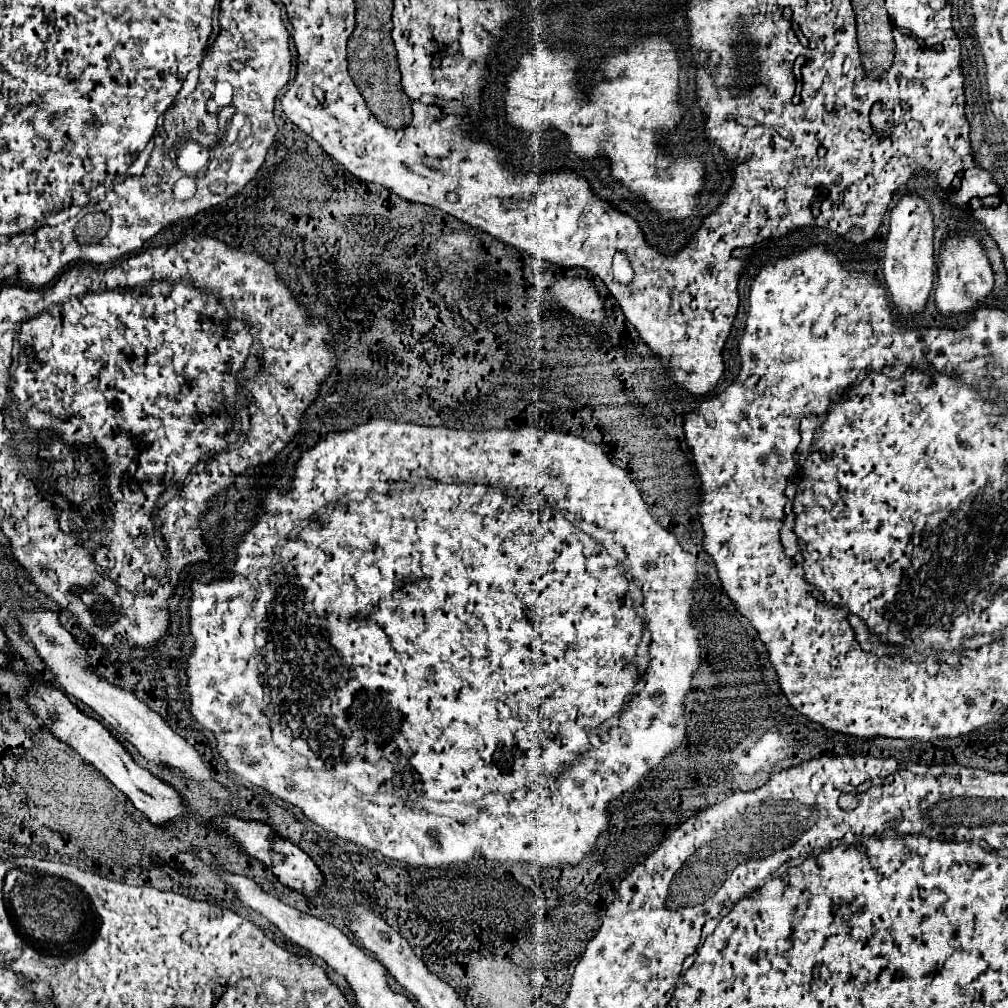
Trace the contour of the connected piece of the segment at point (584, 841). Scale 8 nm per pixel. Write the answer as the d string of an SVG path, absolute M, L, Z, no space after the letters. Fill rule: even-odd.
M375 419L375 421L369 421L369 423L367 423L367 425L357 425L357 427L353 427L353 429L351 429L351 431L345 431L345 433L329 433L329 435L325 435L325 439L321 439L321 441L319 441L319 443L317 443L317 445L315 445L315 447L313 447L313 449L309 449L309 451L305 451L305 453L303 453L303 455L301 455L301 459L299 459L299 463L297 463L297 467L295 467L295 479L293 479L293 489L291 489L291 491L289 491L289 493L279 493L279 491L277 491L277 489L267 489L267 491L265 491L265 489L259 489L259 493L263 493L263 505L265 505L265 513L263 513L263 515L261 515L261 517L259 517L259 519L257 519L257 523L255 523L255 525L253 525L253 527L251 527L251 529L249 529L249 531L247 531L247 533L245 533L245 535L243 535L243 537L241 537L241 541L239 541L239 545L237 545L237 561L235 561L235 567L233 567L233 575L229 575L229 577L227 577L227 578L226 578L226 579L224 579L224 580L222 580L222 581L218 581L218 582L213 582L213 583L210 583L210 584L205 584L205 583L201 583L201 582L199 582L199 581L195 581L195 583L193 583L193 587L191 587L191 589L193 589L193 599L191 599L191 633L193 633L193 637L195 637L195 647L193 647L193 655L191 655L191 657L189 657L189 667L187 667L187 675L189 675L189 685L187 685L187 687L189 687L189 695L191 695L191 713L193 713L193 717L195 717L195 719L197 719L197 723L199 723L199 725L201 725L201 727L205 727L205 729L209 729L209 731L211 731L211 733L213 733L213 735L215 735L215 739L217 739L217 749L219 749L219 753L221 753L221 755L223 755L223 757L225 757L225 761L226 761L226 764L227 764L227 766L228 766L228 768L229 768L229 769L231 769L231 771L233 771L233 772L234 772L234 773L236 773L236 774L237 774L237 775L241 775L241 777L243 777L243 779L247 779L247 781L251 781L251 783L253 783L253 785L257 785L257 787L261 787L261 789L265 789L265 791L269 791L269 793L273 793L273 795L277 795L277 797L283 797L283 799L287 799L287 803L291 803L291 805L297 805L297 807L299 807L299 809L301 809L301 811L303 811L303 813L305 813L305 817L307 817L307 819L311 819L311 821L313 821L313 823L319 823L319 825L323 825L323 829L325 829L325 831L331 831L331 833L335 833L335 835L339 835L339 837L343 837L343 839L349 839L349 841L353 841L353 843L357 843L357 845L363 845L363 847L365 847L365 849L373 849L373 851L381 851L381 853L383 853L383 855L385 855L385 857L387 857L387 841L391 841L391 843L395 843L395 841L401 841L401 843L397 843L397 849L393 849L393 851L395 851L395 853L391 853L391 855L397 855L397 857L391 857L391 859L395 859L395 861L405 861L405 863L409 863L409 865L425 865L425 867L447 867L447 865L453 865L453 863L465 863L465 861L469 861L469 859L473 859L473 857L485 857L485 859L495 859L495 861L527 861L527 863L533 863L533 865L559 865L559 867L561 867L561 865L563 865L563 863L569 863L569 865L577 865L577 863L579 863L579 861L581 861L581 859L583 859L583 857L585 857L585 855L587 855L587 853L589 853L589 851L591 851L591 847L593 847L593 843L595 843L595 839L597 839L597 837L599 837L599 833L601 833L601 831L603 831L603 829L605 829L605 827L607 827L607 825L609 825L609 813L607 813L607 803L609 803L609 801L611 801L611 799L617 799L617 797L621 797L621 795L623 795L623 793L625 793L625 791L627 791L627 789L631 789L631 787L633 787L633 785L635 785L635 783L639 783L639 781L641 781L641 779L643 779L643 777L645 777L645 775L647 775L647 773L649 773L649 771L651 771L651 769L655 769L655 767L657 767L657 765L659 765L659 763L661 763L661 761L663 761L663 757L665 757L665 755L667 755L667 753L671 753L671 751L673 751L673 749L677 749L677 747L679 747L679 745L681 745L681 741L683 741L683 739L685 739L685 717L683 717L683 715L685 715L685 707L683 707L683 701L685 701L685 697L687 697L687 693L689 693L689 691L691 691L691 679L693 679L693 673L695 673L695 671L697 671L697 667L699 667L699 663L701 663L701 659L699 659L699 639L697 639L697 629L695 629L695 625L693 625L693 621L691 621L691 619L689 619L689 613L691 613L691 607L693 607L693 593L695 593L695 583L697 583L697 569L695 569L695 557L693 557L693 555L689 555L689 553L685 553L685 551L683 551L683 549L681 549L681 545L679 545L679 543L677 543L677 539L675 539L675 535L673 535L673 533L669 533L669 531L667 531L667 529L663 529L663 527L661 527L661 525L659 525L659 523L657 523L657 521L655 521L655 519L653 519L653 517L651 517L651 513L649 513L649 509L647 509L647 505L645 505L645 501L643 501L643 497L641 497L641 493L639 493L639 491L637 491L637 487L635 487L635 483L633 483L633 481L631 481L631 477L629 477L629 473L627 473L627 471L623 471L623 469L619 469L619 467L615 467L615 465L611 465L611 461L609 461L609 459L607 459L607 457L605 457L605 453L603 453L603 451L601 451L601 447L599 447L599 445L593 445L593 443L587 443L587 441L585 441L585 439L581 439L581 437L577 437L577 435L567 435L567 433L557 433L557 431L543 431L543 429L537 429L537 427L521 427L521 429L499 429L499 431L495 431L495 429L491 429L491 431L483 431L483 433L479 433L479 431L465 431L465 429L449 429L449 427L421 427L421 425L413 425L413 423L395 423L395 421L387 421L387 419ZM441 481L479 481L479 485L465 485L465 483L453 483L453 485L447 485L447 483L435 483L435 482L441 482ZM501 489L507 489L507 493L519 493L519 497L535 497L535 495L537 495L537 493L539 493L539 495L543 495L543 497L545 497L545 501L551 501L551 505L559 505L559 509L563 509L563 511L564 511L564 514L565 514L565 515L563 515L563 513L561 513L561 511L557 511L557 509L551 509L551 507L547 507L547 505L545 505L545 503L541 503L541 505L535 505L535 503L525 503L525 501L523 501L523 499L519 499L519 501L517 501L517 499L513 499L513 497L507 497L507 495L505 495L505 493L503 493L503 491L501 491ZM331 505L337 505L337 507L333 507L333 509L329 509L329 511L327 511L327 513L325 513L325 515L319 515L319 517L317 517L317 519L315 519L315 521L309 521L309 525L307 525L307 527L303 527L303 529L301 529L301 531L299 531L299 535L297 535L297 537L295 537L295 539L289 539L289 541L287 541L287 543L285 543L285 545L283 545L283 549L281 549L281 559L279 559L279 565L277 565L277 571L275 571L275 570L274 570L274 566L275 566L275 565L276 565L276 564L275 564L275 563L276 563L276 559L275 559L275 558L274 558L274 552L273 552L273 549L275 549L275 545L277 545L277 543L279 543L279 541L283 541L283 539L287 539L287 537L289 537L289 535L291 535L291 533L293 533L293 531L295 531L295 529L297 529L297 527L299 527L299 525L301 525L301 523L303 523L303 521L307 521L307 519L311 519L311 517L313 517L313 515L315 515L315 513L317 513L317 511L321 511L321 509L325 509L325 507L331 507ZM613 557L614 557L614 558L615 558L615 559L617 559L617 560L619 560L619 561L622 561L622 562L623 562L623 561L624 561L624 560L625 560L625 565L627 565L627 569L629 569L629 573L631 573L631 575L633 575L633 581L635 581L635 583L637 583L637 585L639 585L639 587L641 587L641 591L643 591L643 607L645 607L645 617L643 617L643 623L641 623L641 619L639 619L639 617L637 617L637 615L635 615L635 611L633 611L633 603L631 603L631 599L629 599L629 591L627 591L627 579L625 579L625 569L623 569L623 565L621 565L621 563L617 563L617 561L615 561L615 559L613 559ZM252 605L253 605L253 617L255 617L255 619L257 619L257 623L259 623L259 633L257 633L257 635L255 635L255 634L256 634L256 631L257 631L257 630L252 630L252 629L251 629L251 628L253 628L253 627L252 627L252 623L249 623L249 622L250 622L250 613L251 613L251 611L252 611ZM643 625L645 625L645 627L647 627L647 629L649 629L649 633L651 633L651 645L649 645L649 657L651 657L651 659L649 659L649 665L647 665L647 669L645 669L645 671L643 671L643 677L641 677L641 679L643 679L643 681L645 681L645 685L643 685L643 689L641 689L641 691L639 691L639 697L631 697L631 695L633 695L633 687L635 687L635 683L637 683L637 679L639 679L639 675L637 675L637 671L635 671L635 665L633 665L633 659L635 659L635 651L637 651L637 645L639 645L639 641L641 641L641 631L643 631ZM265 701L267 701L267 703L269 703L269 711L273 711L273 713L275 713L275 731L277 731L277 733L283 733L283 735L287 735L287 737L294 737L294 738L293 738L293 745L291 745L291 743L289 743L289 739L287 739L287 737L283 737L283 739L281 739L281 741L283 741L283 745L275 745L275 735L273 735L273 729L271 729L271 719L269 719L269 715L267 715L267 703L265 703ZM597 725L601 725L601 726L600 726L600 728L597 728L597 730L596 730L596 731L597 731L597 732L599 732L599 733L602 733L602 732L607 732L607 733L603 733L603 735L597 735L597 733L591 733L591 745L589 745L589 739L587 739L587 733L589 733L589 731L591 731L591 729L595 729L595 727L597 727ZM469 759L473 759L473 761L475 761L475 763L477 763L477 765L479 765L479 767L483 767L483 769L481 769L481 771L483 771L483 773L485 773L485 781L483 781L483 783L485 783L485 785L483 785L483 791L487 791L487 793L481 793L481 797L479 797L479 799L475 799L475 801L469 801L469 803L461 803L461 801L449 801L449 803L447 803L447 801L435 801L435 799L433 799L433 801L427 801L427 803L425 803L425 805L411 805L411 803L405 803L405 801L415 801L415 769L469 769ZM493 777L495 777L495 779L497 779L497 781L501 781L501 779L503 779L503 777L505 777L505 779L503 779L503 781L505 781L505 787L507 787L507 779L509 779L509 783L513 783L513 779L515 779L515 783L517 783L517 787L519 787L519 789L515 789L515 791L511 791L511 793L491 793L491 789L495 789L495 787L491 787L491 785L489 785L489 781L487 781L487 779L493 779ZM401 785L403 785L403 797L405 797L405 801L401 801L401 799L395 799L395 797L393 797L393 795L389 795L389 793L399 793L399 789L401 789Z

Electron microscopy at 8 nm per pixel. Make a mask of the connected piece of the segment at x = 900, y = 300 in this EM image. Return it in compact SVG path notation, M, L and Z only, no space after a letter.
M905 195L891 211L889 233L885 239L885 285L891 293L893 303L899 307L903 319L911 319L919 313L929 297L933 275L935 275L935 257L933 257L933 215L931 207L923 197Z

